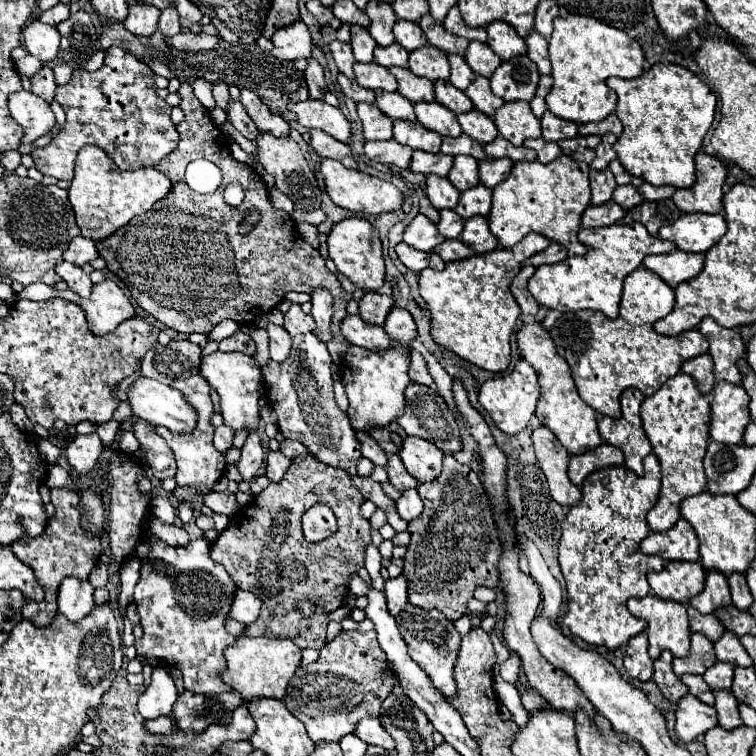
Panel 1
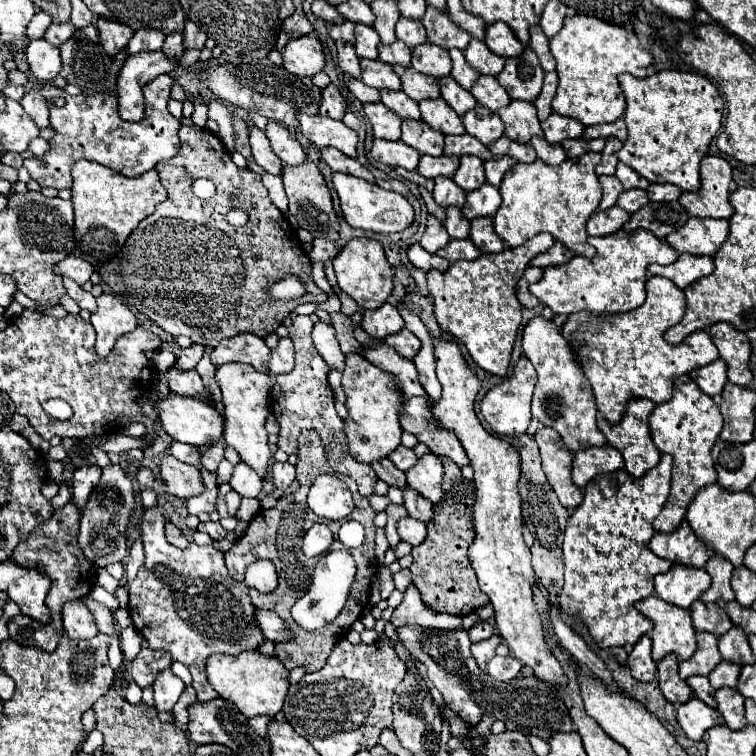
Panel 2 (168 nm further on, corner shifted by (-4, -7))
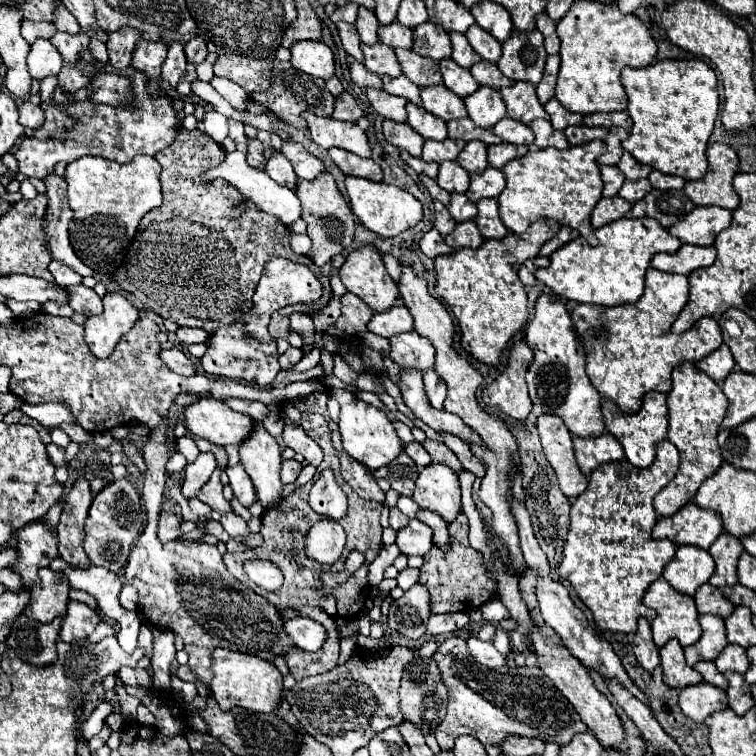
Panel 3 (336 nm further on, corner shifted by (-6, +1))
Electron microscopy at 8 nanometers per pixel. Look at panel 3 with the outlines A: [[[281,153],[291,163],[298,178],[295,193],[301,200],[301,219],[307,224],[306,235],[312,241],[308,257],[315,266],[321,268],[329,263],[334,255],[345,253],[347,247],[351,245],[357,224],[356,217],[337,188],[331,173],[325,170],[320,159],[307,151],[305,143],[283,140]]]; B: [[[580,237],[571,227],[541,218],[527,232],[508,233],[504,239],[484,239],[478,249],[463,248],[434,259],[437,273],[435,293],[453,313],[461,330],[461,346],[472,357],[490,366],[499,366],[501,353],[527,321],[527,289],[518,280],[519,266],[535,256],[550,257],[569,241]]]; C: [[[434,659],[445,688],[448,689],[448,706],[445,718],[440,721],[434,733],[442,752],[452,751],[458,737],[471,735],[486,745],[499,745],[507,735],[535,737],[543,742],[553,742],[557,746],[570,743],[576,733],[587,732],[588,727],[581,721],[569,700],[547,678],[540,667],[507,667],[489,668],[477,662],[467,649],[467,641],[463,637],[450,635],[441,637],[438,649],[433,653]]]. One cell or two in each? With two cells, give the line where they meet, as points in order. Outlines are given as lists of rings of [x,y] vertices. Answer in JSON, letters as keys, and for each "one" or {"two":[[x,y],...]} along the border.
{"A":{"two":[[324,170],[309,179],[298,179]]},"B":{"two":[[560,226],[556,233],[538,250],[538,255]]},"C":"one"}

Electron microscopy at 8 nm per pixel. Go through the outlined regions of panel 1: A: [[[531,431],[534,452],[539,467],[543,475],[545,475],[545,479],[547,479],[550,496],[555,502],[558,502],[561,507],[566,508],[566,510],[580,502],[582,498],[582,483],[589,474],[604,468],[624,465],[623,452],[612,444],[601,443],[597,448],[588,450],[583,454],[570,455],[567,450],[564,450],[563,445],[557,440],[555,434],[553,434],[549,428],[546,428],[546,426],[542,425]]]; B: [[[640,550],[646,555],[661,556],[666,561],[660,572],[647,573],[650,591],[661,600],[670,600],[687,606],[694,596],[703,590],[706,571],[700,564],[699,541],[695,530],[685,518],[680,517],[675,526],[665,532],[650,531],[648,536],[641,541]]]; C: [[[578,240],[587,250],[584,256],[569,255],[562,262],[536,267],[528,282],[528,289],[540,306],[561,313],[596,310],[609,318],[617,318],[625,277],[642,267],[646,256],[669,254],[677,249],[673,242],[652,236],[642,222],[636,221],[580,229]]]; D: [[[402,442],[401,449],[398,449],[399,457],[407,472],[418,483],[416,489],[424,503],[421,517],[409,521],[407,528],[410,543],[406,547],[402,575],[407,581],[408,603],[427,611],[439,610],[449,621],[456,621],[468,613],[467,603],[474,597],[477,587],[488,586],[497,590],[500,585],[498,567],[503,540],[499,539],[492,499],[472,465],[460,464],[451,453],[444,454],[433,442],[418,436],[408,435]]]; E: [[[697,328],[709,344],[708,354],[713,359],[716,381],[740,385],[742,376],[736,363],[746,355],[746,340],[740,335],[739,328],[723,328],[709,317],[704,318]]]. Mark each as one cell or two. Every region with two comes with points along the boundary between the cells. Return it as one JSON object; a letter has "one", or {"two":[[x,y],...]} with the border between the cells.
{"A":{"two":[[570,455],[567,476],[580,488]]},"B":{"two":[[666,561],[683,560],[699,561]]},"C":"one","D":{"two":[[445,454],[442,458],[440,473],[431,481],[418,483]]},"E":"one"}

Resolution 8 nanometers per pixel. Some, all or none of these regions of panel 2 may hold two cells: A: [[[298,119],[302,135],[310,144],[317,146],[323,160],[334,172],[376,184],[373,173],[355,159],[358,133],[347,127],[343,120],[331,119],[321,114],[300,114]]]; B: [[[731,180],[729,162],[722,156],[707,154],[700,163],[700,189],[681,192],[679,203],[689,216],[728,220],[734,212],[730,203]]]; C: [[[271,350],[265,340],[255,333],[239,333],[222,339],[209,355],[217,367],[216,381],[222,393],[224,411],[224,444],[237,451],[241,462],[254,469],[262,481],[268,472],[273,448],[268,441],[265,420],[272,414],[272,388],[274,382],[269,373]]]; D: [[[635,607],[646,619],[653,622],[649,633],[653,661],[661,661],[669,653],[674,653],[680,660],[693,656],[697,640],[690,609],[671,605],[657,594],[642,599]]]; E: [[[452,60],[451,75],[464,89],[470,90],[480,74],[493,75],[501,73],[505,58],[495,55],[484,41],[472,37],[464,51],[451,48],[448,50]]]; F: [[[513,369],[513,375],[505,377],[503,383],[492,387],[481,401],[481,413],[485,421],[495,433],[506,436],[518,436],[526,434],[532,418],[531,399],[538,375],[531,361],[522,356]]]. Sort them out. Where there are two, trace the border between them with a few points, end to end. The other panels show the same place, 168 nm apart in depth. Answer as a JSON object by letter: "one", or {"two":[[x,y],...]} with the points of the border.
{"A":{"two":[[319,149],[324,146],[333,146],[345,155],[354,158]]},"B":"one","C":{"two":[[217,368],[221,364],[235,361],[243,362],[260,372],[268,373]]},"D":"one","E":{"two":[[464,51],[465,59],[479,74]]},"F":"one"}

